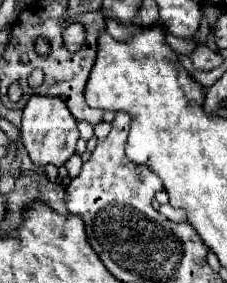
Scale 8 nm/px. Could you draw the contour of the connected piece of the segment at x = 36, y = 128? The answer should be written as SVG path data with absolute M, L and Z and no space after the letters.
M30 96L24 114L22 114L22 126L20 126L22 142L36 166L62 166L74 152L76 152L76 142L78 142L78 130L76 130L76 120L66 108L66 104L58 96Z

